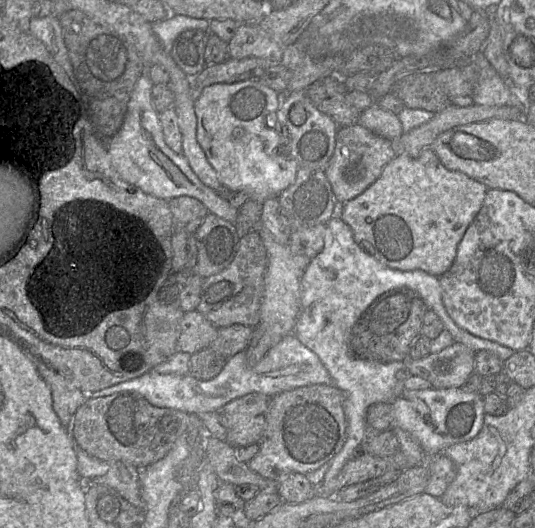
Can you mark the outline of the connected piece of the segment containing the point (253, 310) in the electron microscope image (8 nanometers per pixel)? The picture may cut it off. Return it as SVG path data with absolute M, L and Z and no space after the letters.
M253 230L243 235L230 265L221 272L204 278L196 310L218 329L234 324L252 328L258 326L267 263L266 248L259 232Z

